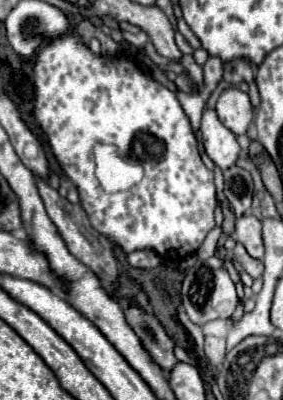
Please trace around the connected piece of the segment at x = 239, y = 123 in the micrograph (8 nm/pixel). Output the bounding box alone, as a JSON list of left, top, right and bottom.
[215,87,255,135]

